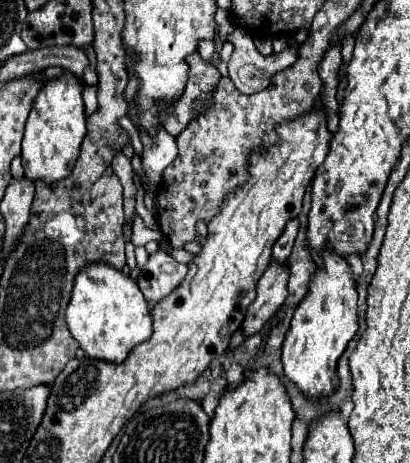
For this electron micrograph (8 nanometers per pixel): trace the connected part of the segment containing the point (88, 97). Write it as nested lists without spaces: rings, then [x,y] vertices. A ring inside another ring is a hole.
[[[86,85],[84,89],[84,107],[86,115],[94,115],[98,111],[98,99],[96,99],[96,85]]]

